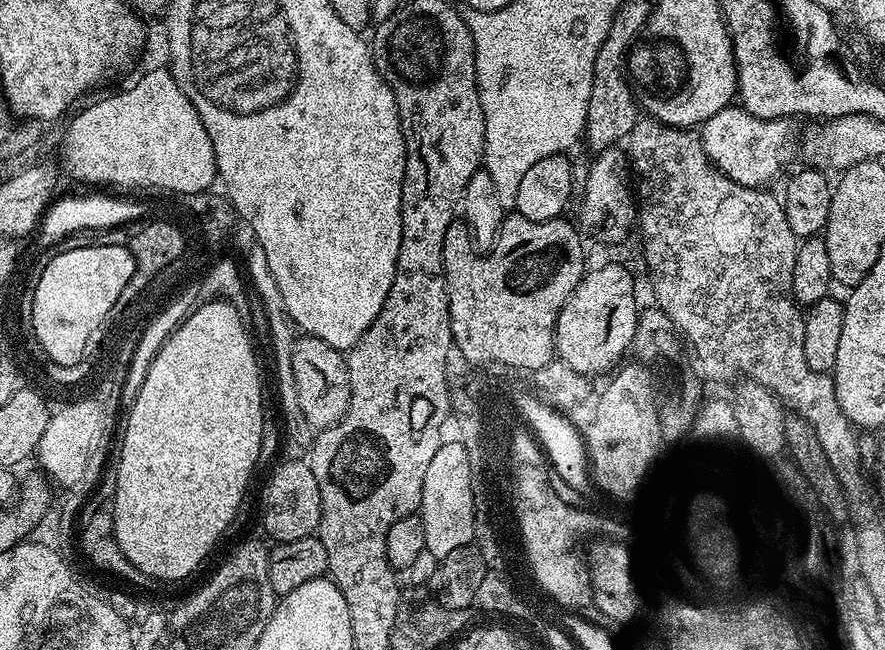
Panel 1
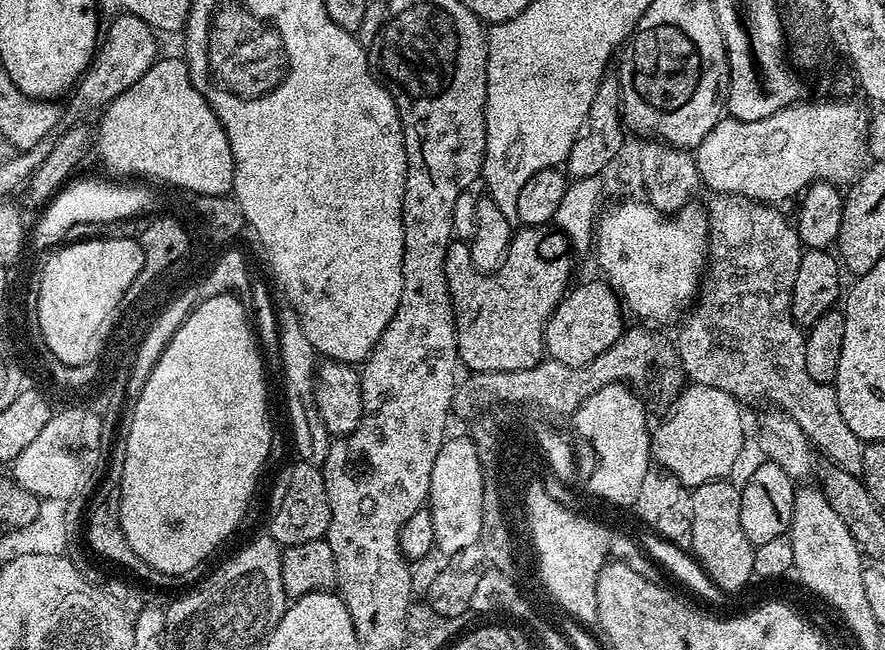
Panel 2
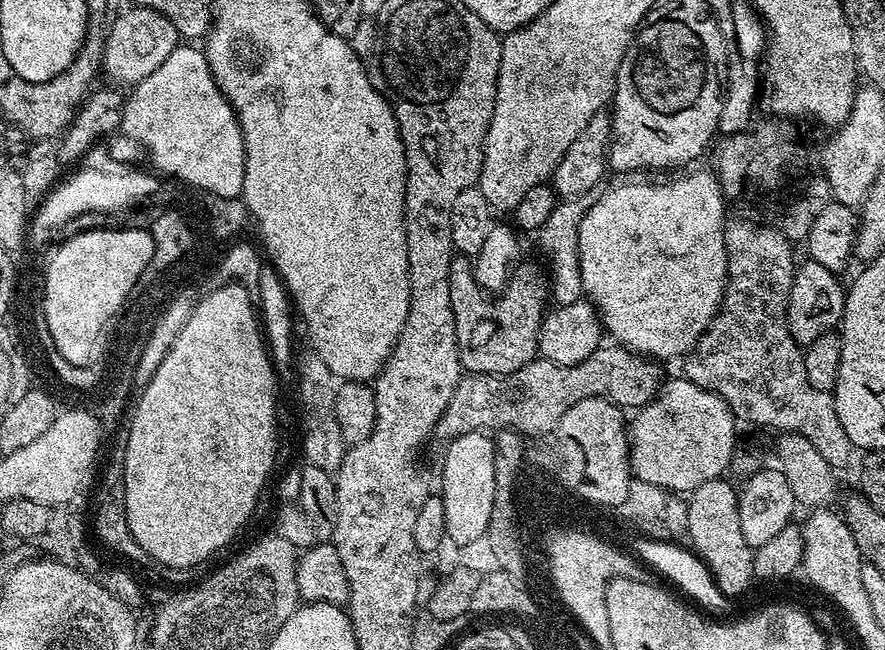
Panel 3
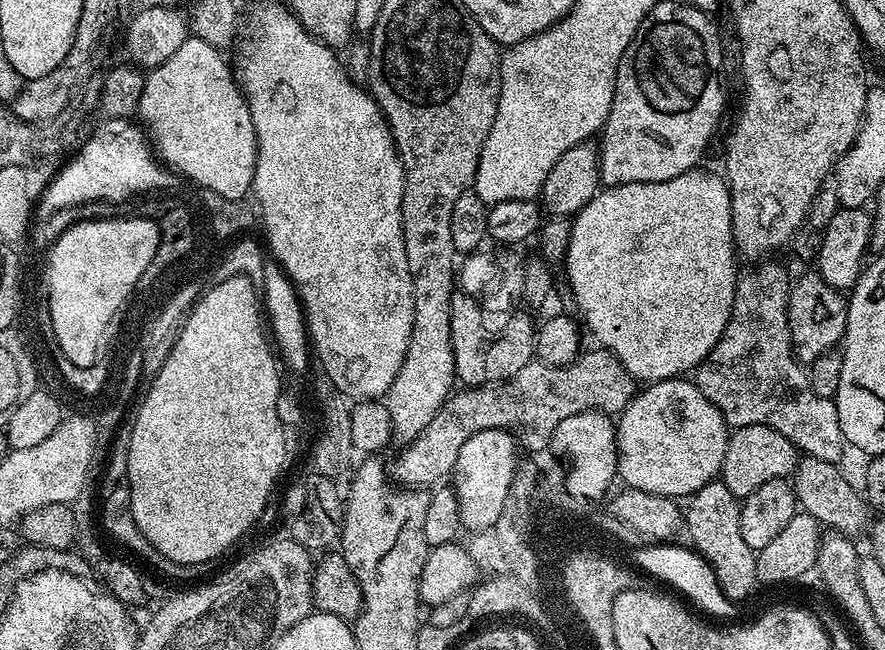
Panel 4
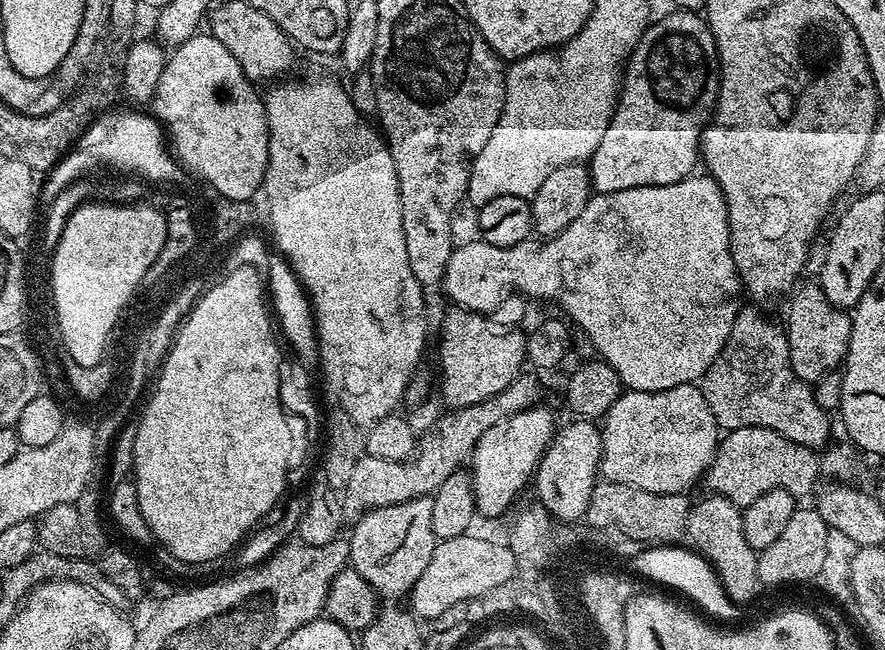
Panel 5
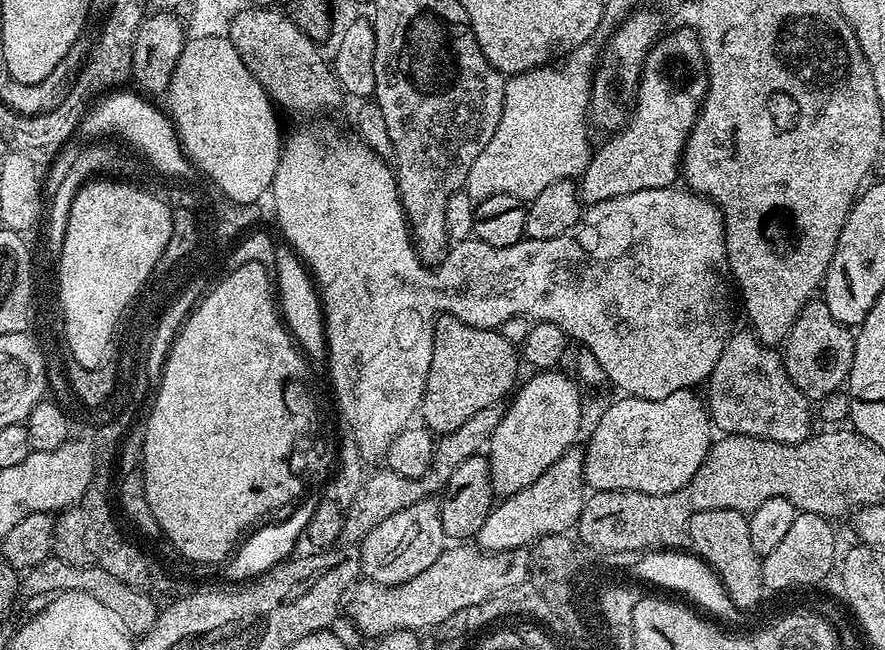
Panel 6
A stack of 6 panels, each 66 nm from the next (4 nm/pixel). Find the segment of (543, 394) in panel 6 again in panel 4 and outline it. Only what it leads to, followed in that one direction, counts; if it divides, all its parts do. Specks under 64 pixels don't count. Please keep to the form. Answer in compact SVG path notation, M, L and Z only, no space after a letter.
M506 428L482 430L474 434L474 438L466 438L466 442L462 442L462 450L458 450L454 491L460 511L460 522L467 531L469 528L472 532L487 533L494 528L498 520L518 461L516 444L512 441L512 436L513 433Z

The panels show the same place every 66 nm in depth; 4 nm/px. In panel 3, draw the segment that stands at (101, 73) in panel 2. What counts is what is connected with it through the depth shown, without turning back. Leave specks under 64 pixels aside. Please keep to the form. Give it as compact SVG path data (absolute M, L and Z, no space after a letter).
M133 5L109 23L103 50L101 71L111 85L133 88L147 75L152 74L179 47L180 37L173 24L157 11Z

